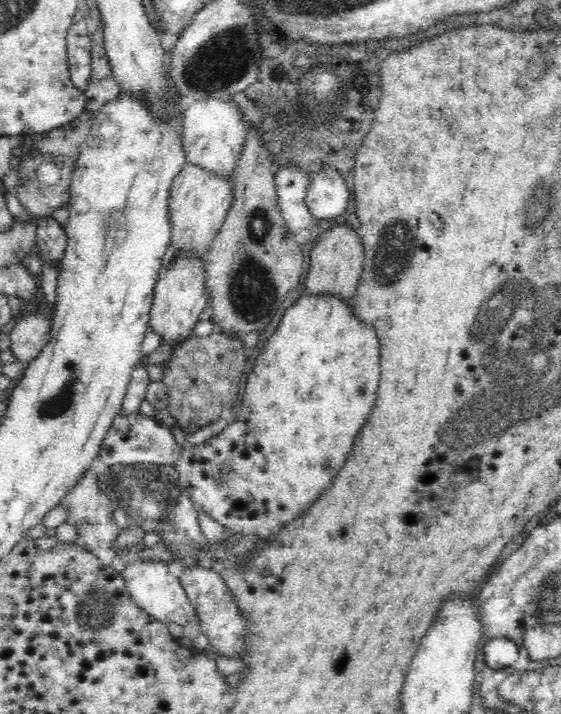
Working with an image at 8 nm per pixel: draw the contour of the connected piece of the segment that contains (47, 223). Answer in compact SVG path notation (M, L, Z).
M51 215L37 217L35 250L42 264L60 263L66 250L65 228Z

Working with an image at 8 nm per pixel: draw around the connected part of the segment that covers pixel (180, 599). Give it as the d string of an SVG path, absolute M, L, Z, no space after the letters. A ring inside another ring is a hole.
M138 557L130 563L126 562L122 575L132 600L151 617L163 623L176 622L184 627L198 623L195 607L187 597L179 578L168 570L167 562Z

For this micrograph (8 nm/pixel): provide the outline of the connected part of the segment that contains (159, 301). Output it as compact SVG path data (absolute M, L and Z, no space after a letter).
M194 251L176 253L166 259L166 270L159 275L154 288L153 304L150 312L150 327L168 340L171 346L184 342L192 336L192 328L199 320L200 312L208 306L206 286L207 268L205 258L198 257Z

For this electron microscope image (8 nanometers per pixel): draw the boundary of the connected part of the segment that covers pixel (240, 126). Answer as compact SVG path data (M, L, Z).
M201 98L186 104L182 111L181 131L186 150L186 162L209 171L230 175L236 166L244 138L246 120L244 111L232 98Z

